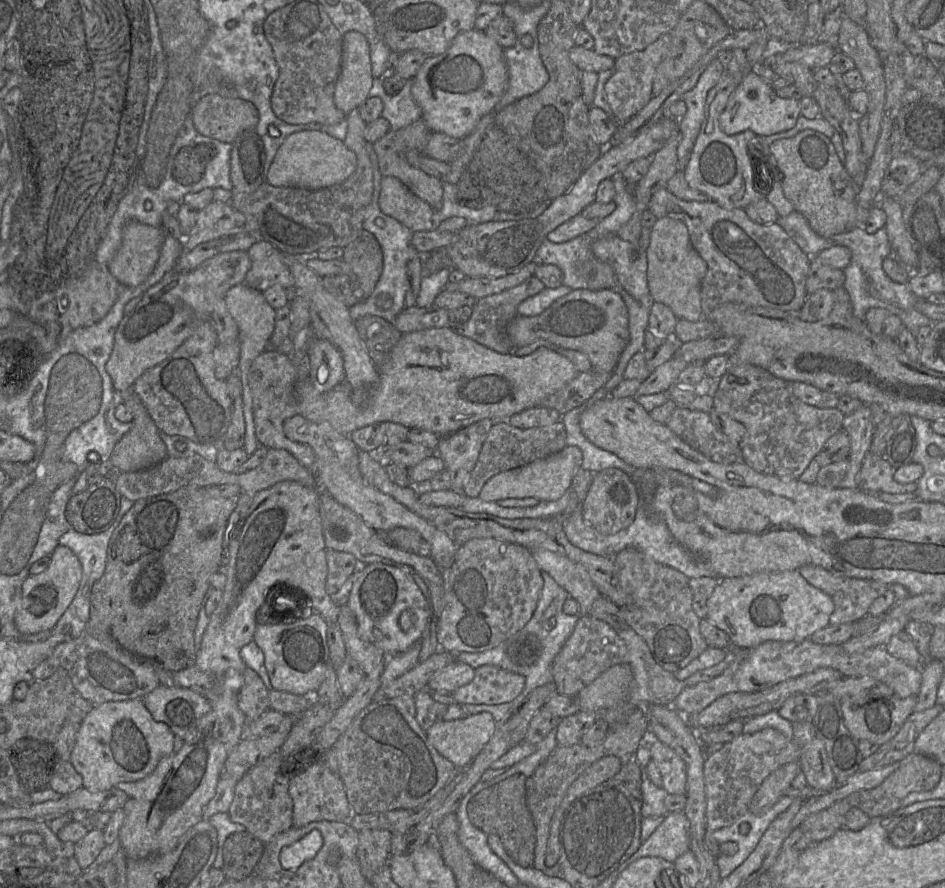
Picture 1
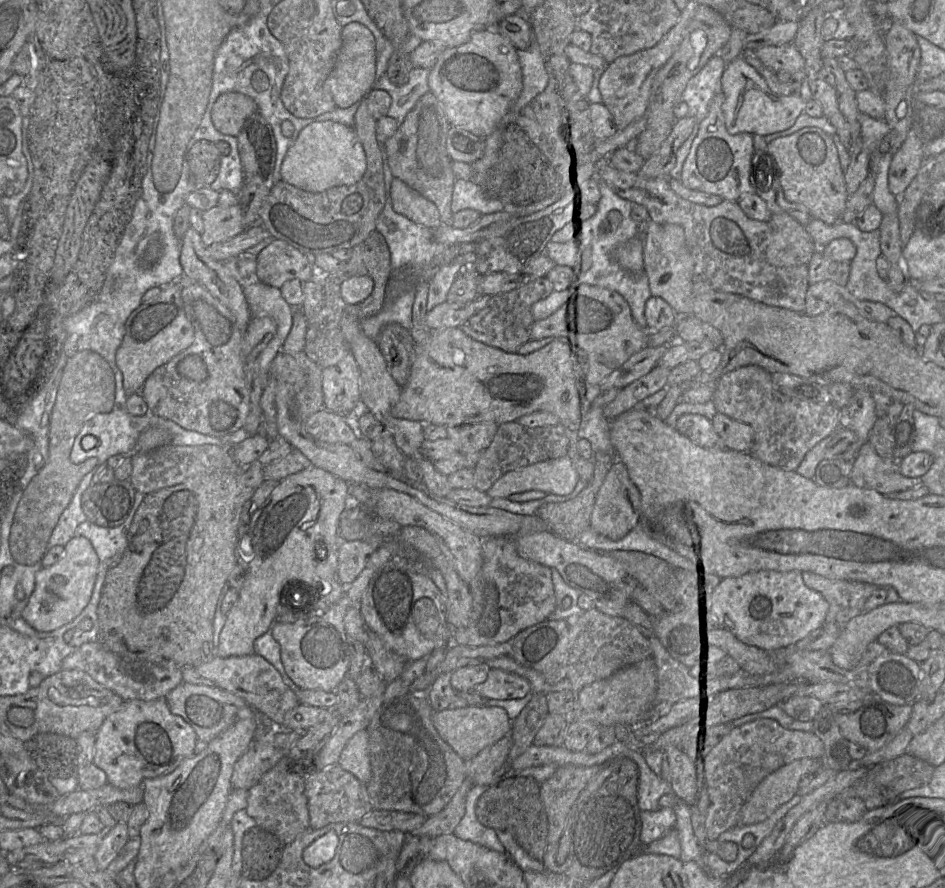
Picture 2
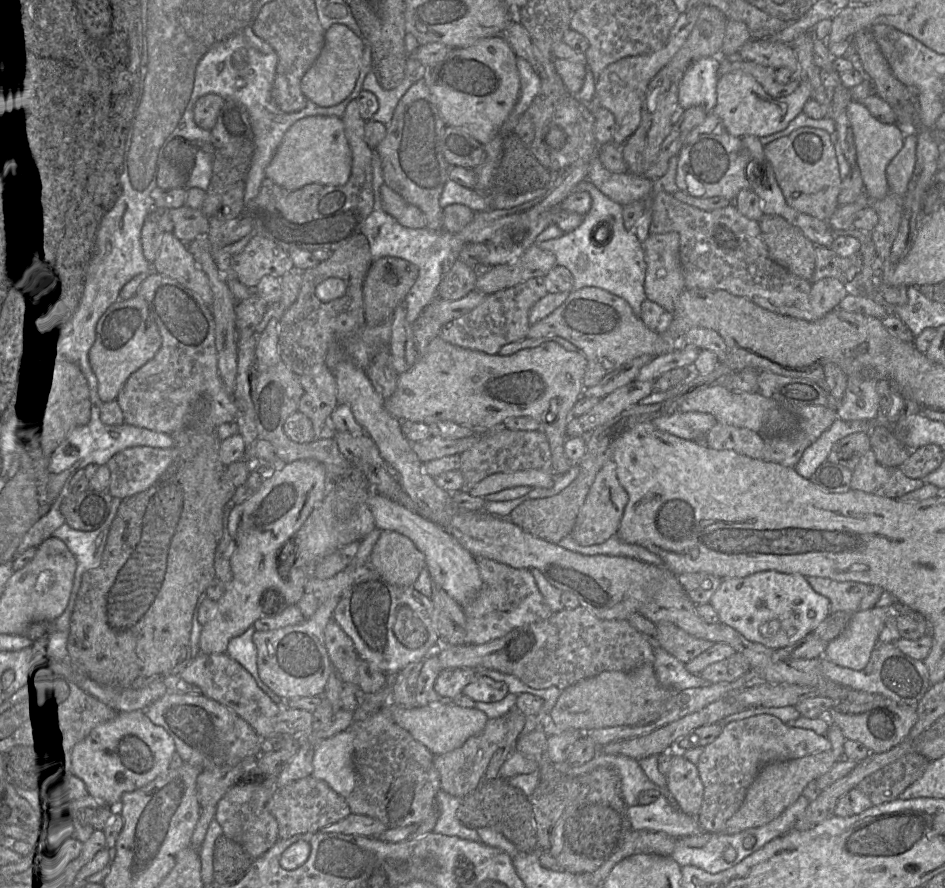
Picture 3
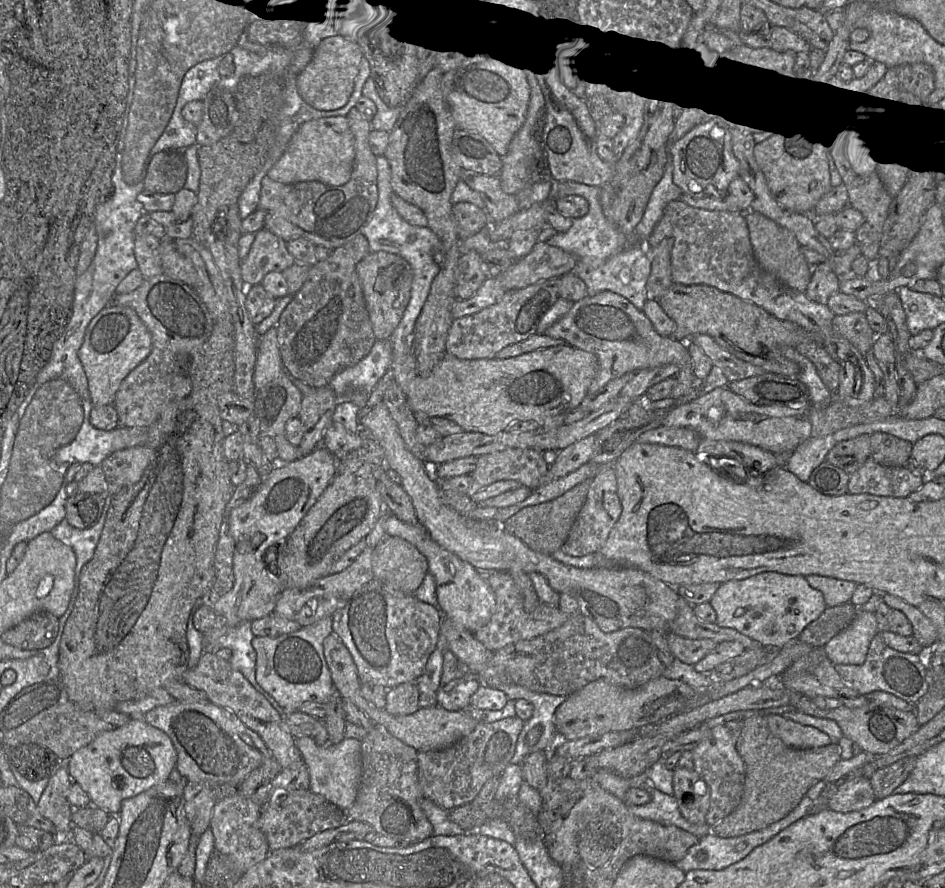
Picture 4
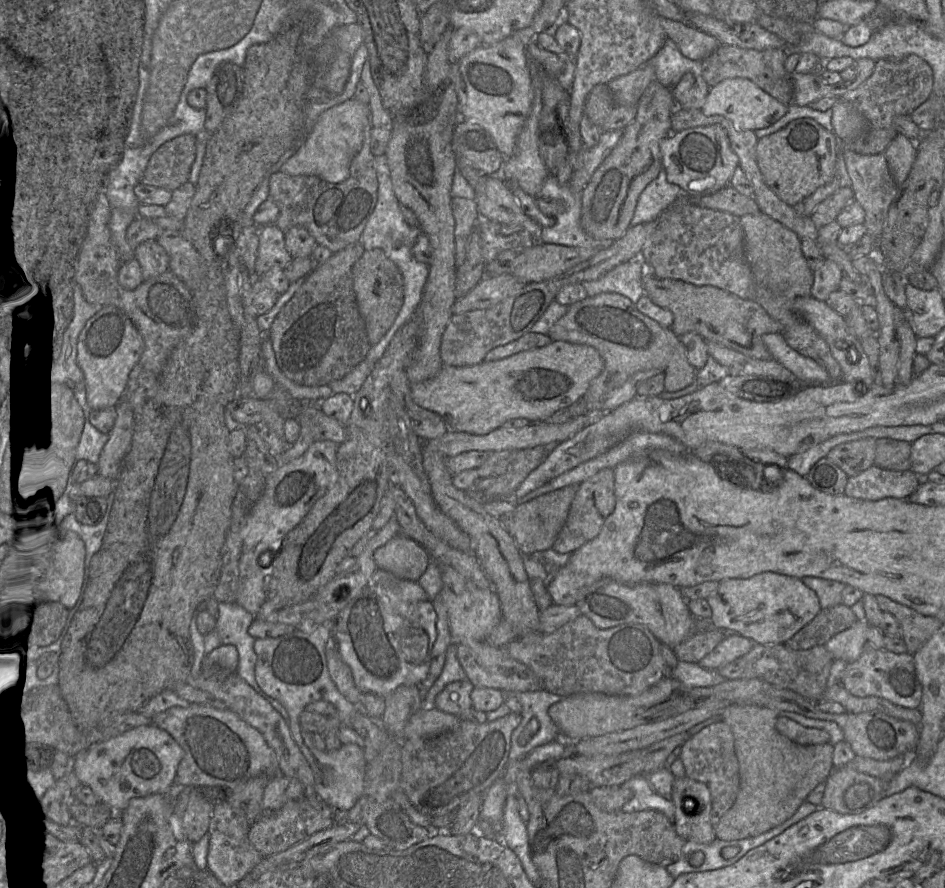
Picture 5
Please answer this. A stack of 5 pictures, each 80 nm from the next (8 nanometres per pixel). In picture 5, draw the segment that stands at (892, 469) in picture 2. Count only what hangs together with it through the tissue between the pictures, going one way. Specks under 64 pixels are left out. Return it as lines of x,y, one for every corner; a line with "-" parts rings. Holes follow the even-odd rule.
873,465
857,476
848,478
844,495
870,501
908,499
923,480
910,469
895,471

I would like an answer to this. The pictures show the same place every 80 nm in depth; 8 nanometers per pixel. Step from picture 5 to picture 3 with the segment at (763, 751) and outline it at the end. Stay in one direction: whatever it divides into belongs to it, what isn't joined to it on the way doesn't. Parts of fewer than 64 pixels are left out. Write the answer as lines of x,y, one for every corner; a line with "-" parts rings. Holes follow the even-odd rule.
829,750
766,765
749,787
739,810
726,822
723,833
737,834
746,829
761,827
769,823
793,804
811,782
815,782
827,773
837,762
833,752

